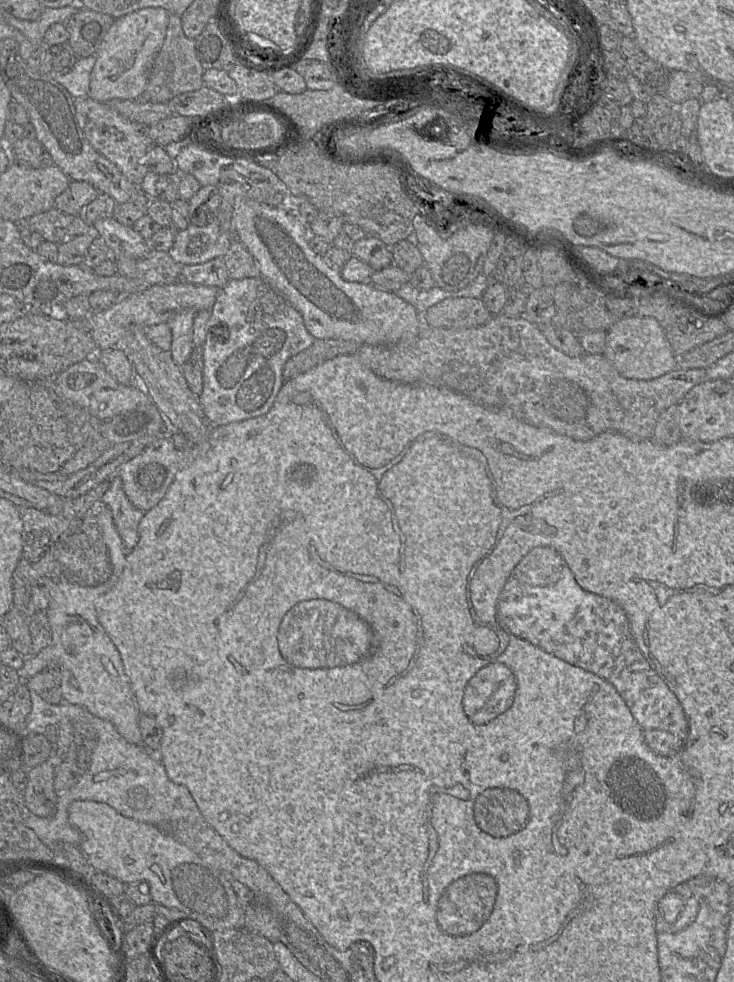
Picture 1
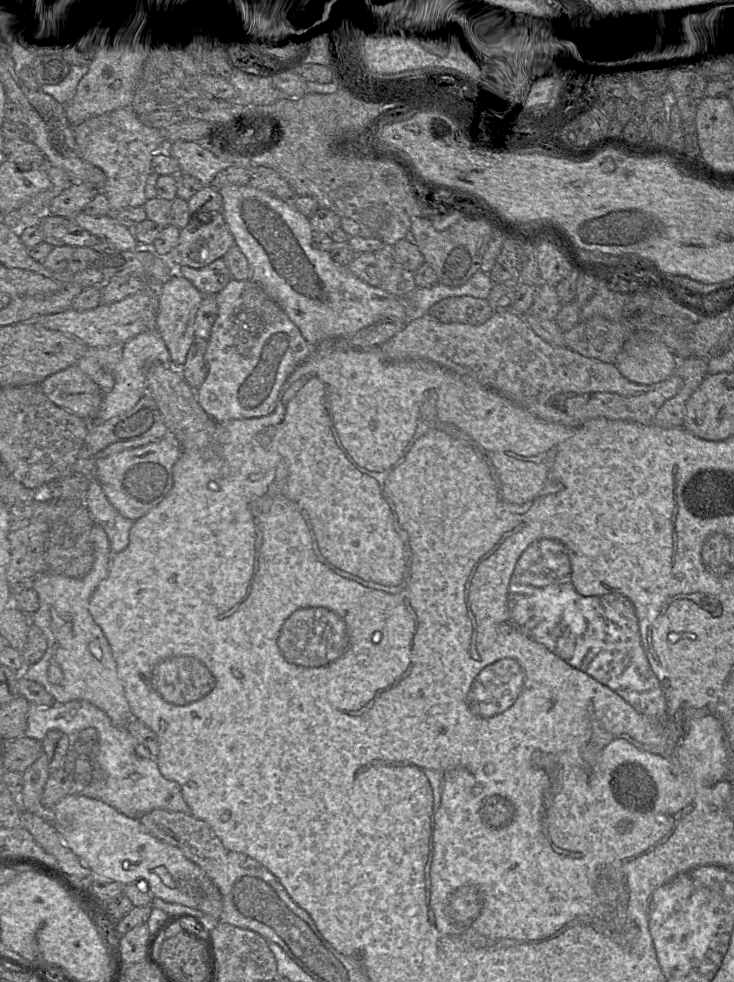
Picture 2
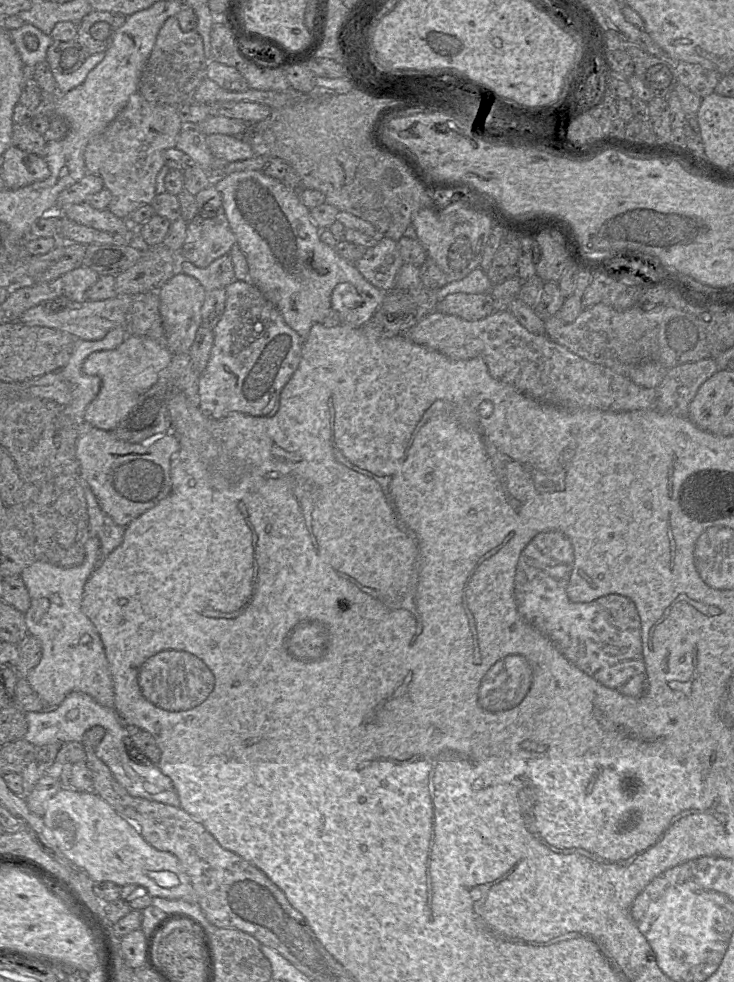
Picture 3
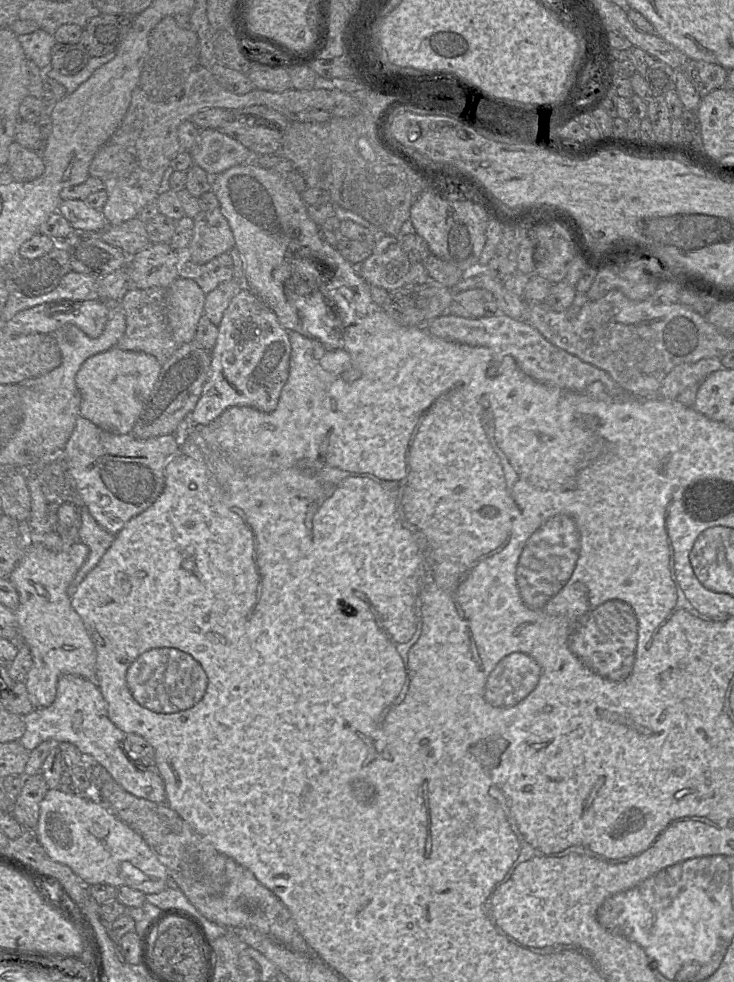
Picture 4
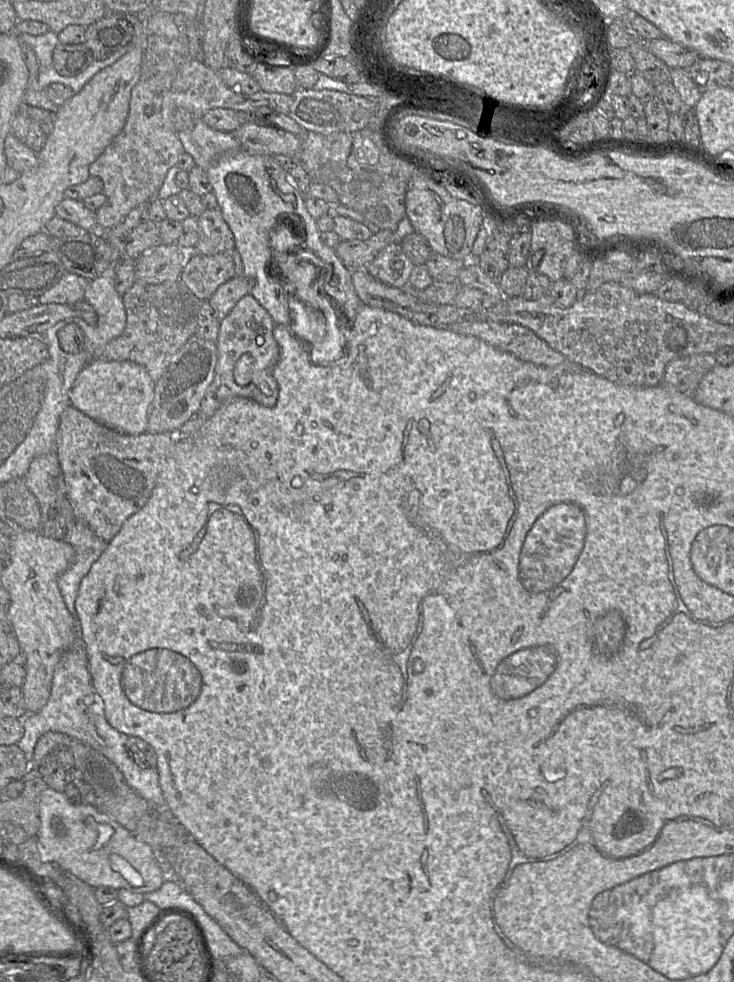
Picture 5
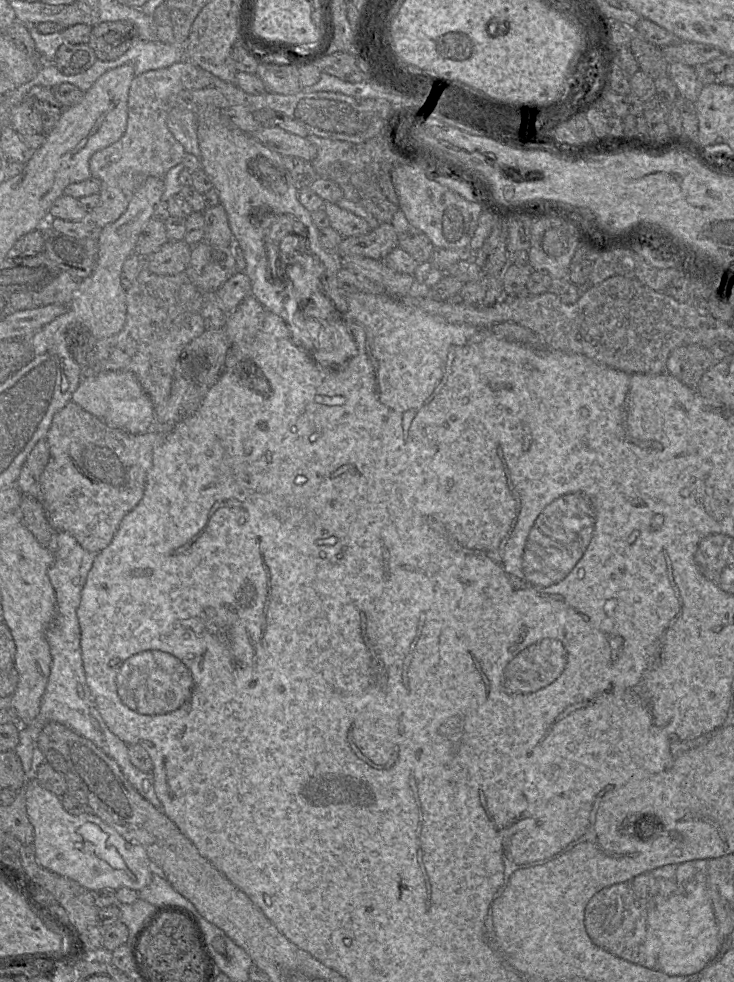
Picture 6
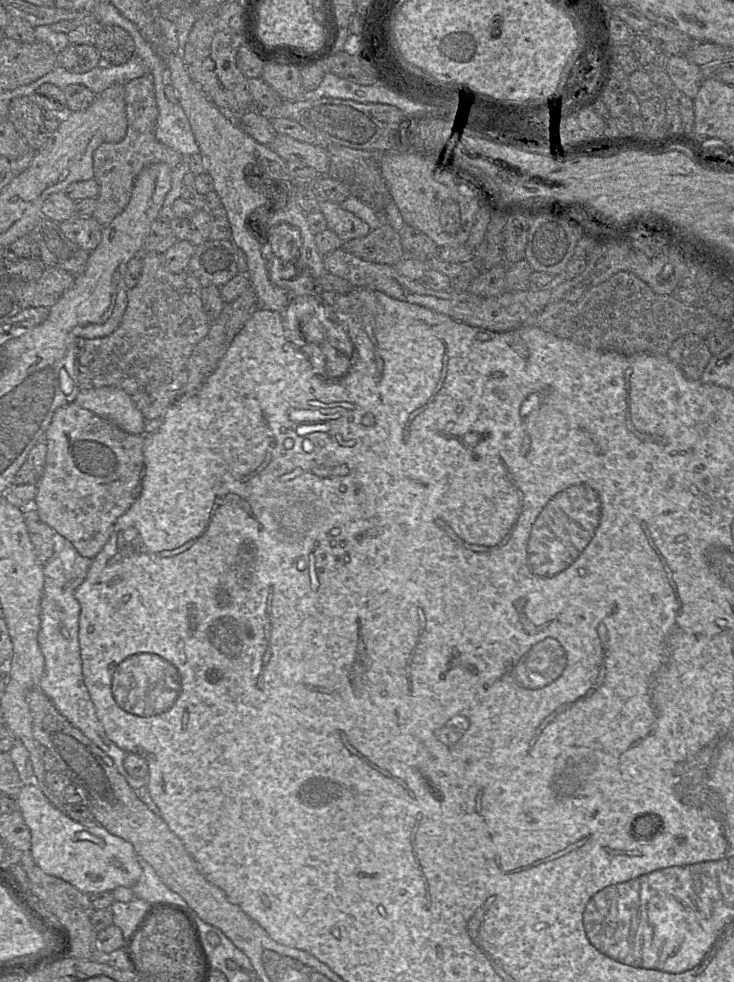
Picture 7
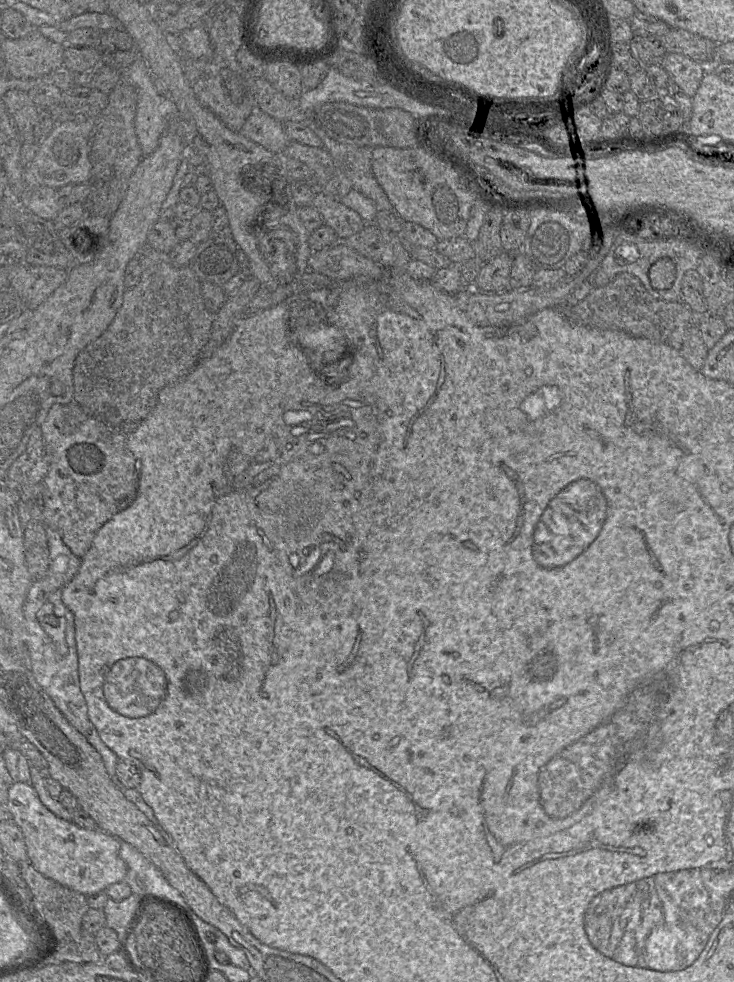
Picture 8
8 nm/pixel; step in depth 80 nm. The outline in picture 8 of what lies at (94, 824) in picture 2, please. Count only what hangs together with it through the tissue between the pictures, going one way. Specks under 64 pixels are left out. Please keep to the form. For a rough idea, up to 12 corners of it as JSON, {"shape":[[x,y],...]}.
{"shape":[[30,782],[6,804],[28,861],[84,895],[124,881],[120,840],[56,816]]}

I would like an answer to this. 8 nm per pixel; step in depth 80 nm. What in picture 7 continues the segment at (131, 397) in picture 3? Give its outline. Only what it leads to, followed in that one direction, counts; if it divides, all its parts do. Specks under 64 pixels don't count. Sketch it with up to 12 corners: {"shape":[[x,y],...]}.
{"shape":[[117,387],[80,390],[74,402],[130,434],[146,420]]}

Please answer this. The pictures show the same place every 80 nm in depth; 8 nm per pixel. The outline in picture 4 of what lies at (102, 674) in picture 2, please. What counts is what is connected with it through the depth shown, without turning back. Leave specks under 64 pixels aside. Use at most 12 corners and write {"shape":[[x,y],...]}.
{"shape":[[30,543],[8,577],[35,708],[58,680],[95,683],[95,645],[67,593],[88,553]]}

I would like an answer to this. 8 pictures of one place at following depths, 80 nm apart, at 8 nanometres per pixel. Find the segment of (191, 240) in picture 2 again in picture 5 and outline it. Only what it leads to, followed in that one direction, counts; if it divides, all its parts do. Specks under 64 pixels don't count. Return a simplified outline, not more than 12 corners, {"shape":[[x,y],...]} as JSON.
{"shape":[[221,209],[198,217],[194,251],[202,255],[232,252],[234,235]]}

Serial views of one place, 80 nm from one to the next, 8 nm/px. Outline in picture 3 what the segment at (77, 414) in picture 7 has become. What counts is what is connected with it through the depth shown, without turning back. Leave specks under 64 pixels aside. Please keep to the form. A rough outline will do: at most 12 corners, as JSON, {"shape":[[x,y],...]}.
{"shape":[[84,422],[79,476],[126,527],[171,491],[171,432],[128,443]]}

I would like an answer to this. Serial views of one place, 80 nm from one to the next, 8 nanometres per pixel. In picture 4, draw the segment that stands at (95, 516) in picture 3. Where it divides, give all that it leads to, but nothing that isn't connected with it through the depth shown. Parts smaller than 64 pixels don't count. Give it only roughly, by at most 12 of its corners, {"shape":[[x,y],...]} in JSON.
{"shape":[[82,508],[79,541],[89,553],[67,589],[98,564],[115,535]]}

